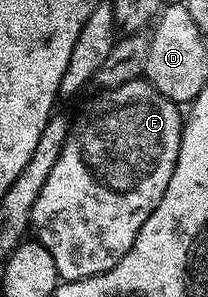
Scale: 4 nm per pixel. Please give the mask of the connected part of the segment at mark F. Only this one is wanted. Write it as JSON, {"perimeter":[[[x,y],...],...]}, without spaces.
{"perimeter":[[[147,79],[126,81],[99,94],[77,119],[71,120],[62,153],[58,153],[54,169],[50,169],[50,177],[46,177],[46,185],[42,185],[42,193],[38,193],[32,210],[31,234],[54,257],[54,265],[64,281],[106,273],[106,269],[114,269],[126,257],[142,225],[146,225],[146,217],[158,209],[180,152],[181,108],[162,97]]]}

